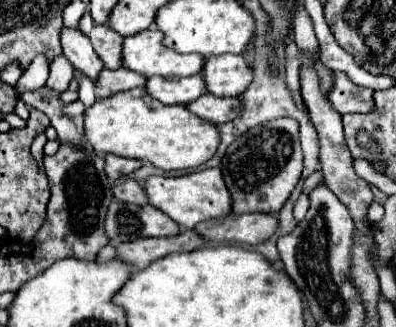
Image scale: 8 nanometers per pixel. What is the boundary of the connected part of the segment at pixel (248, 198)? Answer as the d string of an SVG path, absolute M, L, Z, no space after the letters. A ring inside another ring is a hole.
M282 117L258 125L238 137L222 159L222 173L232 195L234 213L278 213L304 169L304 155L300 147L300 129L294 119Z

